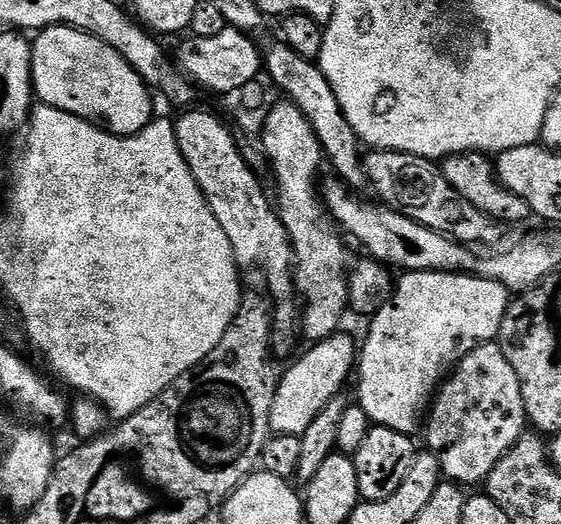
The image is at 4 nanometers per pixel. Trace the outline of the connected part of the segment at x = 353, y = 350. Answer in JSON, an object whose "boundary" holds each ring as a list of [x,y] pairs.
{"boundary":[[[344,332],[322,338],[308,347],[310,350],[290,368],[286,374],[280,375],[275,392],[275,400],[271,404],[269,429],[273,434],[300,435],[307,432],[307,427],[331,400],[342,393],[345,381],[354,373],[358,365],[359,346],[353,338]]]}

